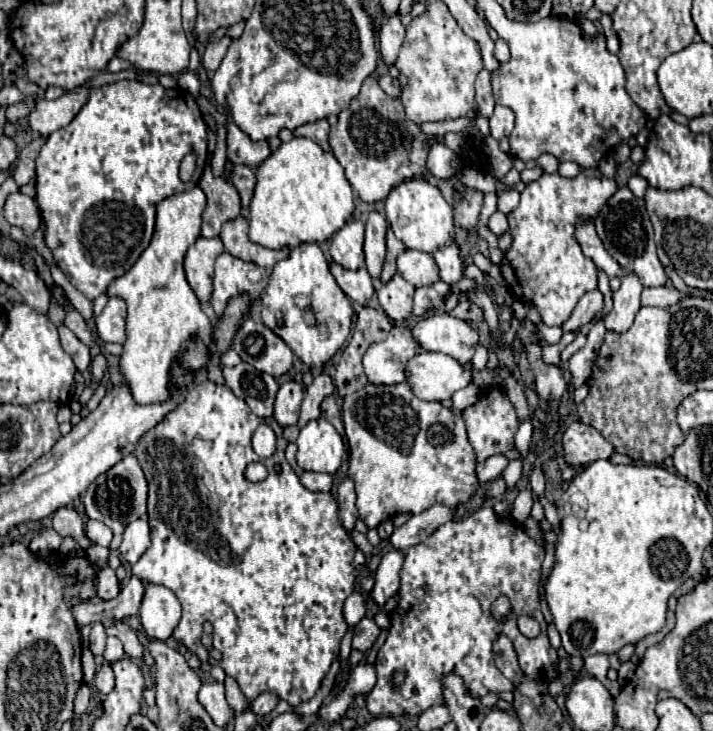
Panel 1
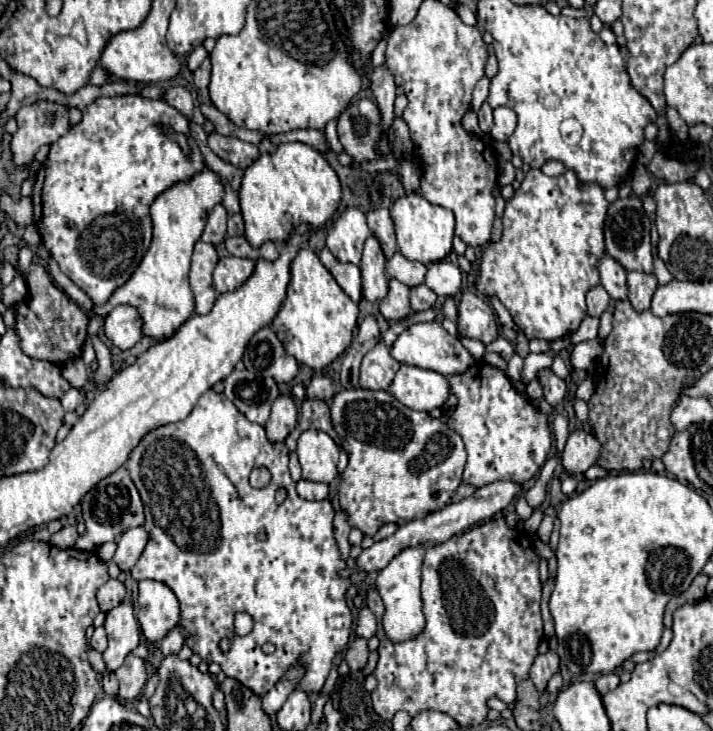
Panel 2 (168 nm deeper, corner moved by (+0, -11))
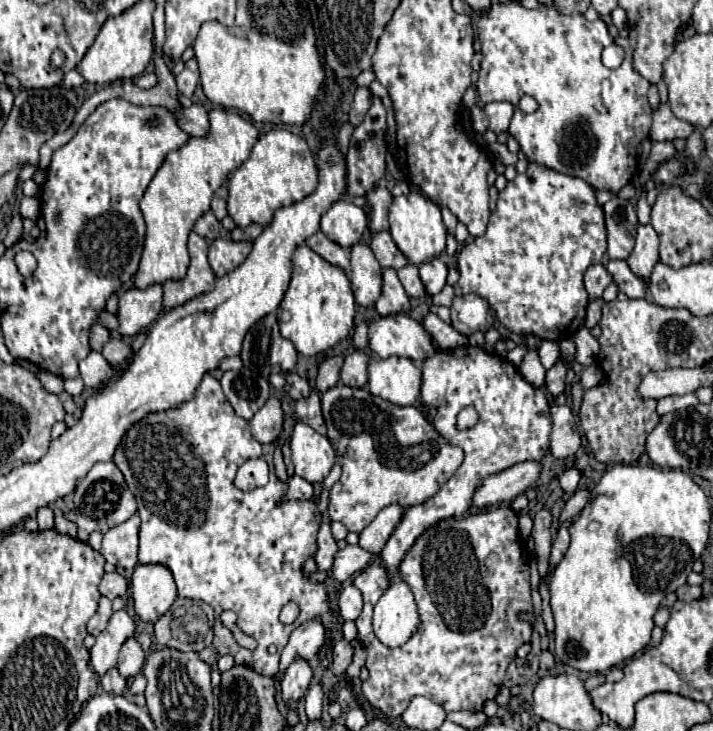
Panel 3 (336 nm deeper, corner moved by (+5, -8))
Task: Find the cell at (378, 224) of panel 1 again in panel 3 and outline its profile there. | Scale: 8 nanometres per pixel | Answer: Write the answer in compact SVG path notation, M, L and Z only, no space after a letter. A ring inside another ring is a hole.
M356 243L352 247L352 273L350 283L358 305L372 305L380 297L382 289L382 267L376 261L370 245Z

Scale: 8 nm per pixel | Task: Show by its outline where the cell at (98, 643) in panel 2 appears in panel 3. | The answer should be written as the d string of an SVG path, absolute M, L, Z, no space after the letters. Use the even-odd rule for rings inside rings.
M102 597L96 615L88 621L88 633L94 635L94 637L98 637L104 631L104 627L106 627L106 623L108 623L108 619L110 619L112 613L114 613L112 611L112 601L106 599L106 597Z

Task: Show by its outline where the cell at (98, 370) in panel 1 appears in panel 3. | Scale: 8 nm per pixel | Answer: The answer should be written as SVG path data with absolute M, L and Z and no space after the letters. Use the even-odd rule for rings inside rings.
M194 231L188 239L188 253L190 253L190 267L186 273L186 279L178 283L166 283L164 285L164 311L170 311L178 305L184 305L208 291L214 289L214 273L208 265L208 243Z

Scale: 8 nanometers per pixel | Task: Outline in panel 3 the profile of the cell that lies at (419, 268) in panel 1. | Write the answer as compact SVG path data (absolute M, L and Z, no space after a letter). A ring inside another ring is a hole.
M388 231L372 235L370 247L372 247L372 251L374 251L378 263L380 263L384 269L386 269L386 267L400 269L400 267L408 265L408 259L400 253L400 249L396 247L396 243L392 241L392 237L390 237Z

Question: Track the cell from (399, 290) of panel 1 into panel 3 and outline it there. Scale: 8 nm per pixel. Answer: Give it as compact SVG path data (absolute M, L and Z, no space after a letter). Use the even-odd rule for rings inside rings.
M384 269L384 285L382 285L382 295L376 301L376 311L382 317L394 315L394 313L408 313L410 309L410 299L404 293L404 287L400 285L400 279L394 269Z

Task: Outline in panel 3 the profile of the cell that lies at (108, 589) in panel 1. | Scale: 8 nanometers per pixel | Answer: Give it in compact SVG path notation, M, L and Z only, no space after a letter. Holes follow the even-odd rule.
M106 573L98 585L98 591L108 597L108 599L114 599L114 597L124 597L126 591L128 591L128 583L122 575L118 573Z

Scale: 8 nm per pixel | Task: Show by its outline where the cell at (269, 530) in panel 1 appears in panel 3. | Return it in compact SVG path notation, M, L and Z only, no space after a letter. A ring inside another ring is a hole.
M204 375L202 383L200 383L200 387L198 387L198 391L196 391L194 401L184 403L184 405L178 407L178 409L170 409L170 411L164 411L164 413L152 413L152 415L148 415L146 419L138 421L138 423L126 433L126 437L122 439L122 443L118 445L118 449L116 449L116 453L114 453L114 463L116 463L118 469L122 471L126 483L128 483L128 489L134 493L136 501L138 501L138 515L140 515L140 519L142 519L138 563L142 563L142 565L150 565L150 563L152 563L152 565L164 565L164 567L168 567L168 569L172 571L172 575L174 575L174 581L176 581L176 587L178 587L178 597L186 597L186 599L194 599L194 601L206 601L208 605L212 605L214 611L216 611L216 623L214 623L214 641L212 641L210 647L214 649L214 653L216 653L216 655L232 655L236 665L246 665L246 667L254 669L256 673L260 673L260 675L264 675L264 677L274 677L274 675L276 675L280 653L282 653L284 645L288 643L290 633L292 633L296 627L300 627L302 623L306 623L306 621L320 621L320 623L324 625L324 629L326 629L326 643L324 643L324 647L320 649L320 655L322 655L322 657L326 655L326 647L330 647L330 641L334 639L334 631L336 631L334 609L330 607L330 601L328 601L328 587L326 587L324 583L320 583L320 581L312 581L310 575L304 571L306 559L312 557L312 555L316 553L316 549L318 549L316 537L318 537L318 529L320 529L320 523L322 523L322 515L318 513L318 507L316 507L316 501L314 501L314 499L308 499L308 501L306 501L306 499L302 499L302 501L288 501L288 503L284 503L282 507L278 507L278 501L286 495L286 483L282 483L282 481L276 477L276 473L274 473L274 463L272 463L272 455L274 455L274 443L262 445L262 443L258 443L258 441L252 437L250 421L246 421L246 419L242 419L242 417L236 417L232 405L228 405L228 399L224 397L224 393L222 393L222 389L220 389L220 383L218 383L212 375ZM250 457L262 457L262 459L266 459L266 463L270 465L270 481L268 481L266 487L260 487L260 489L254 489L254 491L240 491L240 489L234 487L232 481L234 481L234 475L236 475L238 467L240 467L246 459L250 459ZM290 601L294 601L294 603L300 607L300 617L298 617L292 625L284 625L284 623L280 623L278 615L280 615L282 607L284 607L286 603L290 603ZM224 609L230 609L230 611L234 611L234 613L238 615L238 627L240 627L246 635L254 637L262 649L248 651L248 649L242 649L242 647L234 641L232 631L226 629L226 627L222 625L222 621L220 621L220 613L222 613Z

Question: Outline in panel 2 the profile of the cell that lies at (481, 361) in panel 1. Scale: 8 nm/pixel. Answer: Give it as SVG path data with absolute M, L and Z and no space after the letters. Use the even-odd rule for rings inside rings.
M461 338L461 342L473 357L483 357L486 353L485 344L479 340Z

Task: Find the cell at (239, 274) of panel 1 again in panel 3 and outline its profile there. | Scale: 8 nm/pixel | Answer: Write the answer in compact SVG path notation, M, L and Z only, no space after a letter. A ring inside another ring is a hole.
M216 239L208 251L208 263L216 277L224 277L244 263L252 249L252 243L234 243L230 239Z

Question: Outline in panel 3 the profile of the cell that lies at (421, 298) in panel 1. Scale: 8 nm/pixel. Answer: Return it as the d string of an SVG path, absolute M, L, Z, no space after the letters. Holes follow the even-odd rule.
M406 265L404 269L398 269L398 277L400 277L400 281L402 281L408 297L420 299L420 297L426 295L426 289L424 289L424 285L420 281L416 265Z

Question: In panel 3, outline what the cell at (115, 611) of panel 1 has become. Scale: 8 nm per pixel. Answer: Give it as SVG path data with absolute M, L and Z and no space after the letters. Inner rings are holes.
M124 609L110 617L108 627L96 637L96 645L90 649L90 667L98 675L104 675L108 669L116 667L118 651L126 639L134 637L134 629L136 623Z

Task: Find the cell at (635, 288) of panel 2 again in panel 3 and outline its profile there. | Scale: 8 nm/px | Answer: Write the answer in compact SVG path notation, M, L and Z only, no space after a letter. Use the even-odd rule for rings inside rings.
M638 225L636 247L628 257L628 267L640 279L650 279L654 265L658 263L658 235L650 225Z

